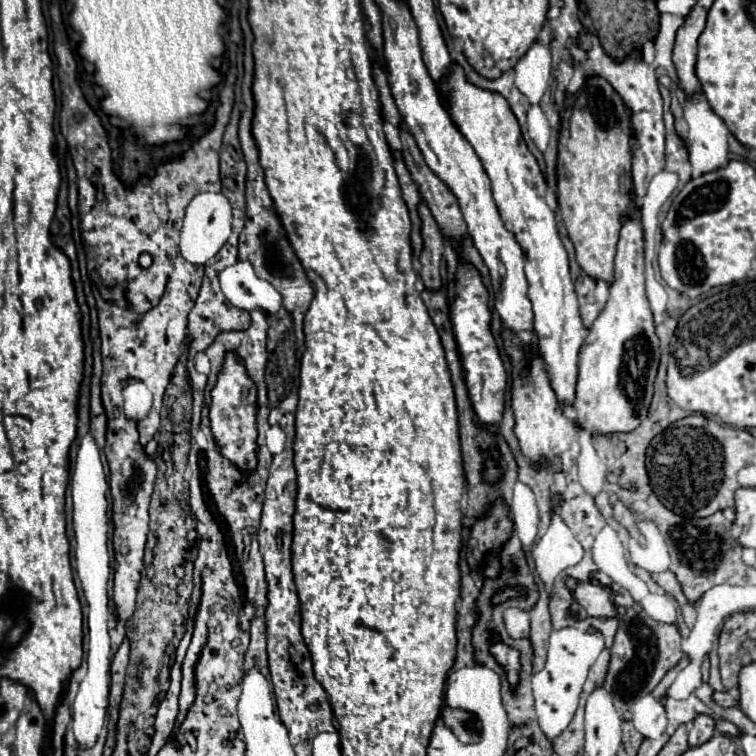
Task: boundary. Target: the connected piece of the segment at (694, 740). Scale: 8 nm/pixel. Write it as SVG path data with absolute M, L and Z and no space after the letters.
M698 715L692 721L692 729L690 729L690 735L688 735L688 743L692 747L698 747L698 745L706 743L712 735L714 735L714 719L708 717L708 715Z

